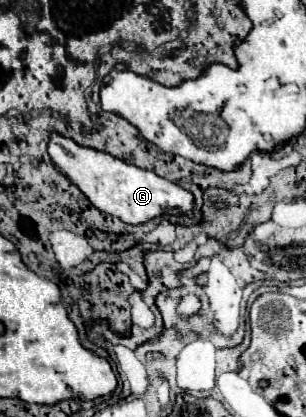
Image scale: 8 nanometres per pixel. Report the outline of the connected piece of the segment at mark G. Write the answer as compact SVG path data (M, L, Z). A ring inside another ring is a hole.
M57 133L51 135L49 155L57 169L67 175L99 211L119 217L123 223L141 225L159 215L189 215L195 207L195 197L177 183L171 183L153 171L129 165L109 153L81 147L73 139Z

